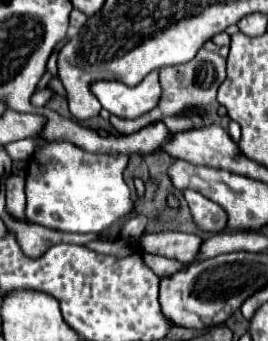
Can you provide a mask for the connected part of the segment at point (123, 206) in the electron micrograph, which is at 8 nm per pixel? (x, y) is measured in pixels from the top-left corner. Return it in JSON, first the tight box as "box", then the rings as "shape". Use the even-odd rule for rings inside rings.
{"box":[27,142,133,232],"shape":[[[69,142],[45,144],[27,166],[27,220],[61,232],[105,232],[133,212],[133,196],[123,182],[129,158],[126,154],[89,154]]]}

